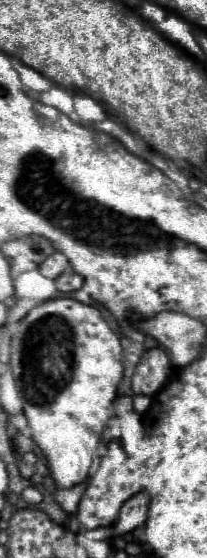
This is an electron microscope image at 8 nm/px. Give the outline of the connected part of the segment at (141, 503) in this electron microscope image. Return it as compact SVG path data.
M140 494L132 496L120 510L122 513L119 516L119 523L114 527L98 527L84 531L84 537L90 541L102 541L132 532L132 529L140 527L146 521L148 504L149 499L146 496Z

